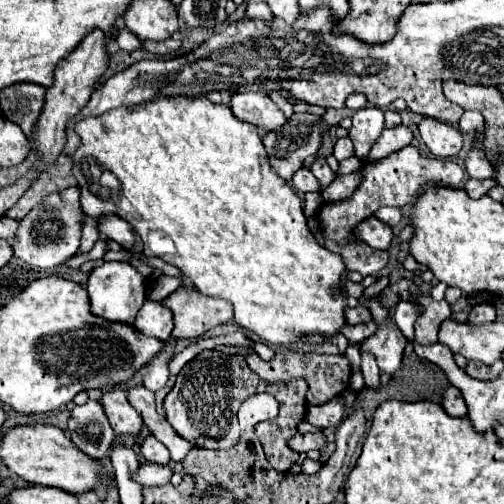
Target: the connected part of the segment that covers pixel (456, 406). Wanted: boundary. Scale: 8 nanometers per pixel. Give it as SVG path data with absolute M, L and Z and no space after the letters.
M450 386L450 388L444 392L442 406L444 406L444 410L446 410L450 416L458 416L458 418L464 418L464 416L466 416L464 398L462 398L460 390L456 390L454 386Z

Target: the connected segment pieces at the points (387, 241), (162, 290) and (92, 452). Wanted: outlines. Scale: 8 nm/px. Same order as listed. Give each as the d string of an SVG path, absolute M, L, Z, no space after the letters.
M376 216L364 220L356 230L354 236L358 240L364 240L368 246L376 248L376 250L388 250L392 246L394 240L394 232L388 224L384 224L382 220L378 220Z
M162 276L150 290L148 290L148 298L152 300L164 300L168 298L178 286L182 286L182 278L180 276Z
M88 400L84 406L74 406L68 420L70 440L92 458L106 458L114 440L114 430L104 414L104 408L96 400Z

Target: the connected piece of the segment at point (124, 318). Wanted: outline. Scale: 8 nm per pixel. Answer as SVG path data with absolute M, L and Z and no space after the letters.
M104 262L96 266L90 272L90 278L86 284L86 290L90 294L92 314L112 322L132 324L140 306L146 300L146 286L148 286L148 278L142 276L130 262Z

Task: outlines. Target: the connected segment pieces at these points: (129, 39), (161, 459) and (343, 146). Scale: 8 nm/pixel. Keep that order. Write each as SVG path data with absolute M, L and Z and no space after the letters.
M126 28L118 32L116 42L119 49L129 53L141 48L140 39Z
M148 434L146 440L142 442L142 456L146 458L146 462L152 462L152 464L170 464L170 452L168 448L154 436L154 434Z
M348 136L346 138L338 138L338 142L334 144L334 156L336 156L338 162L356 156L356 152L352 150L352 140Z

